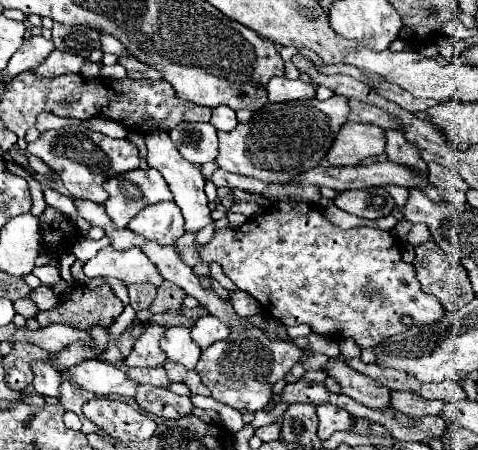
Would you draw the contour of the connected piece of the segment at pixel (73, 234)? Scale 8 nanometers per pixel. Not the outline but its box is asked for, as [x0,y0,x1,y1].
[38,206,82,252]

